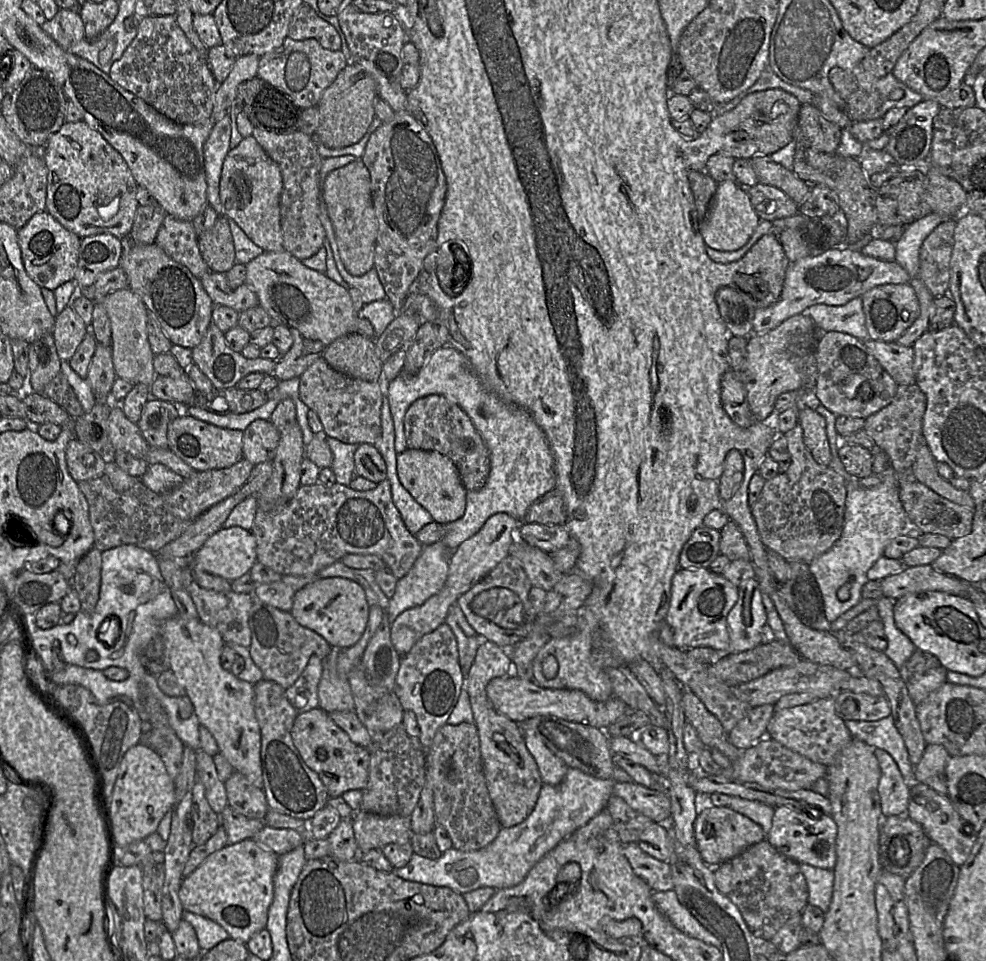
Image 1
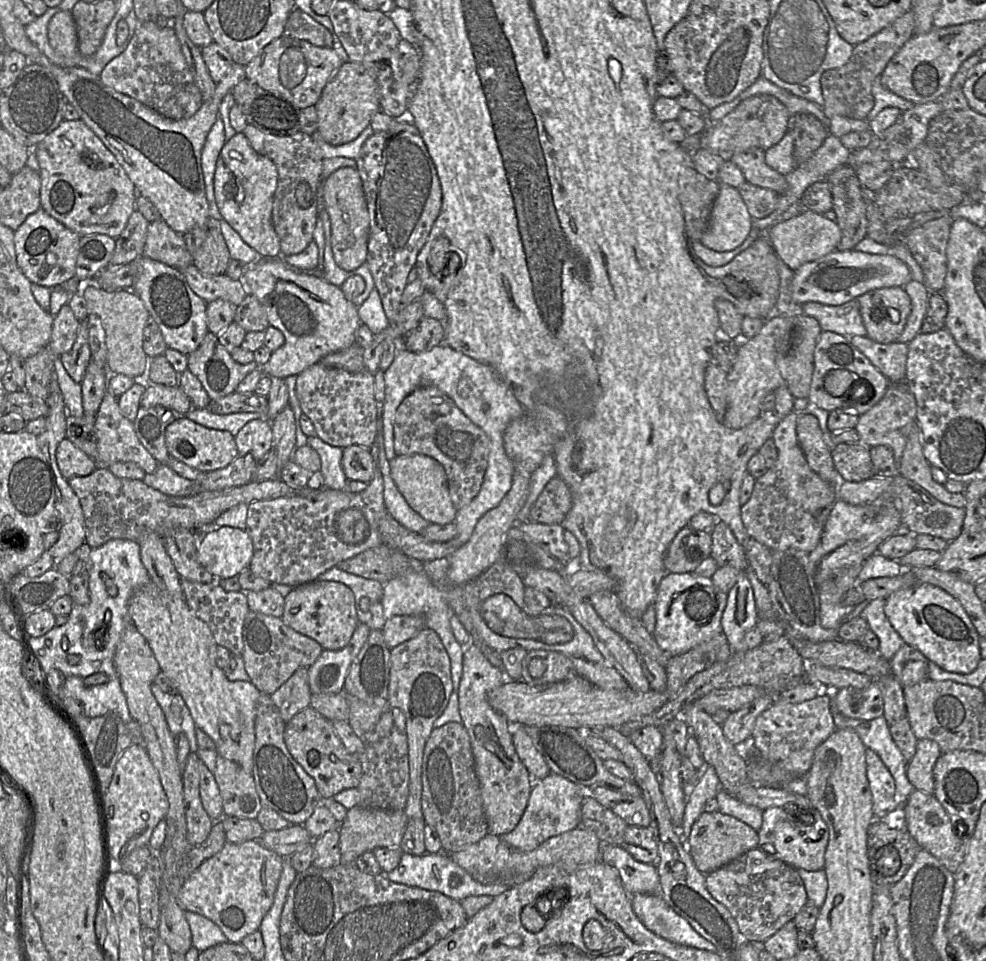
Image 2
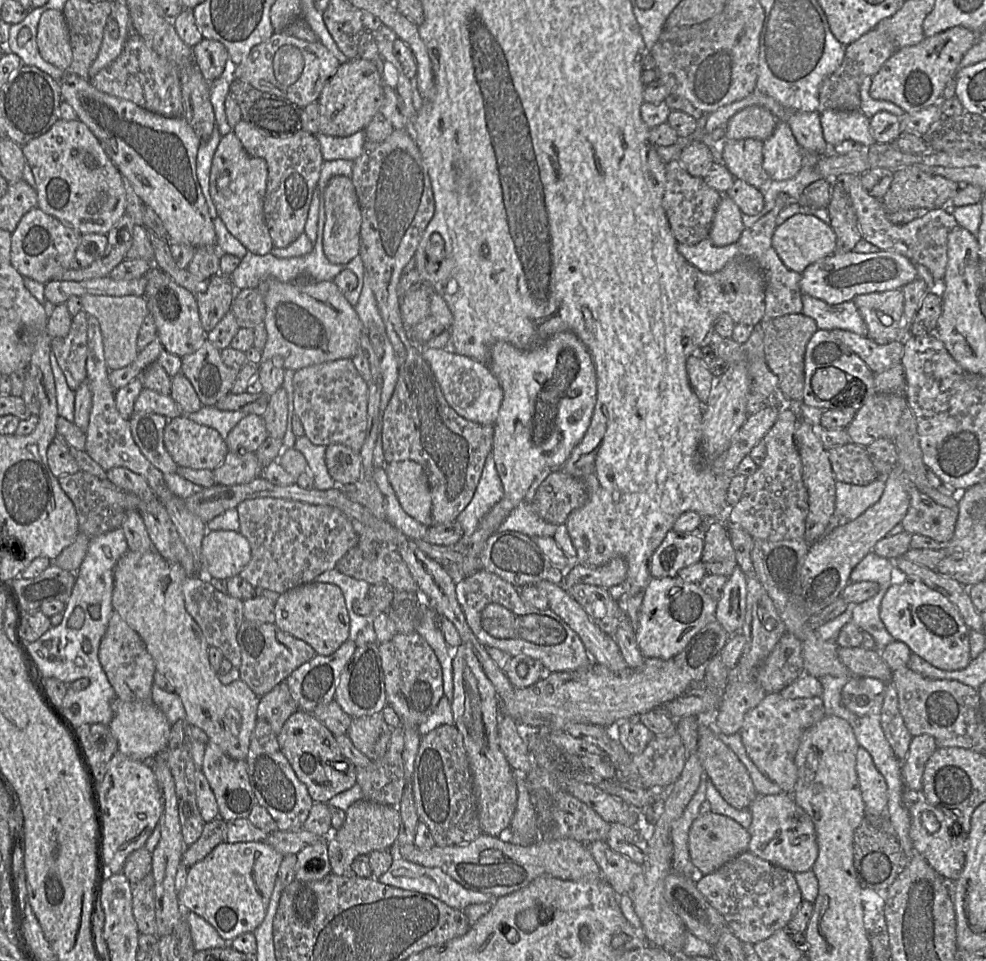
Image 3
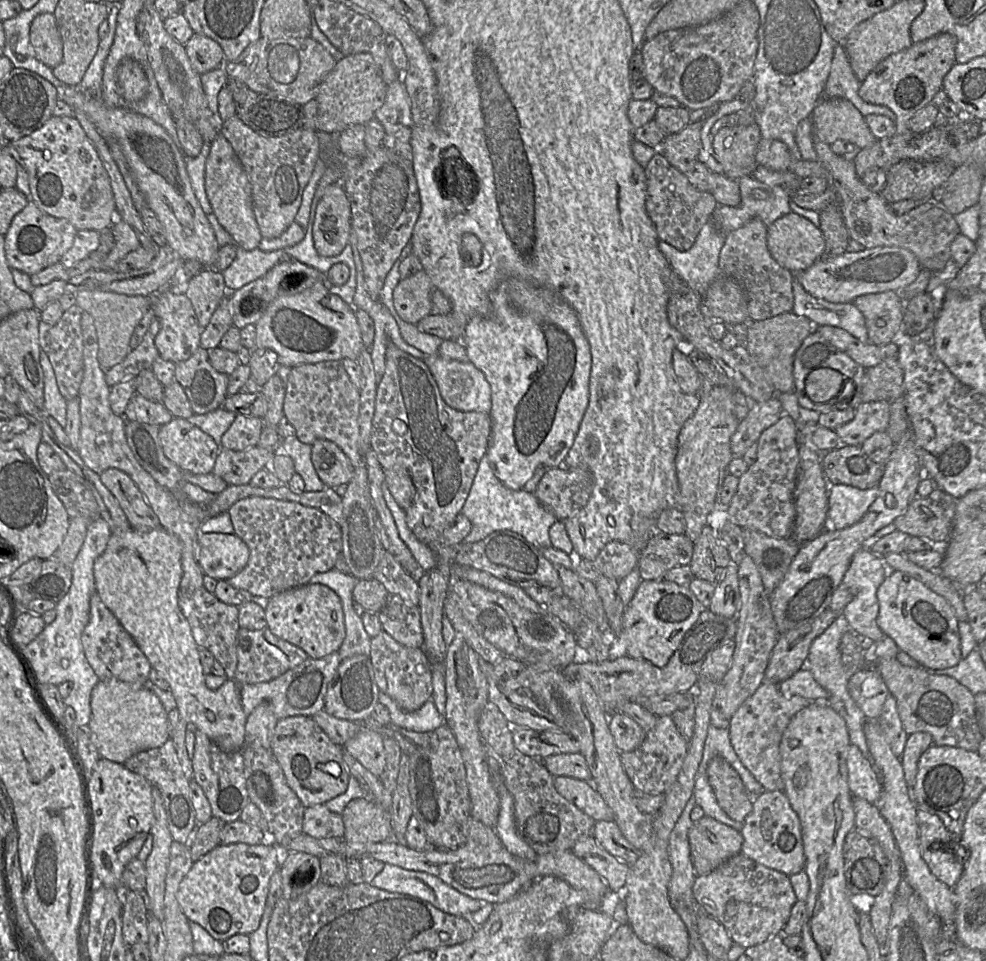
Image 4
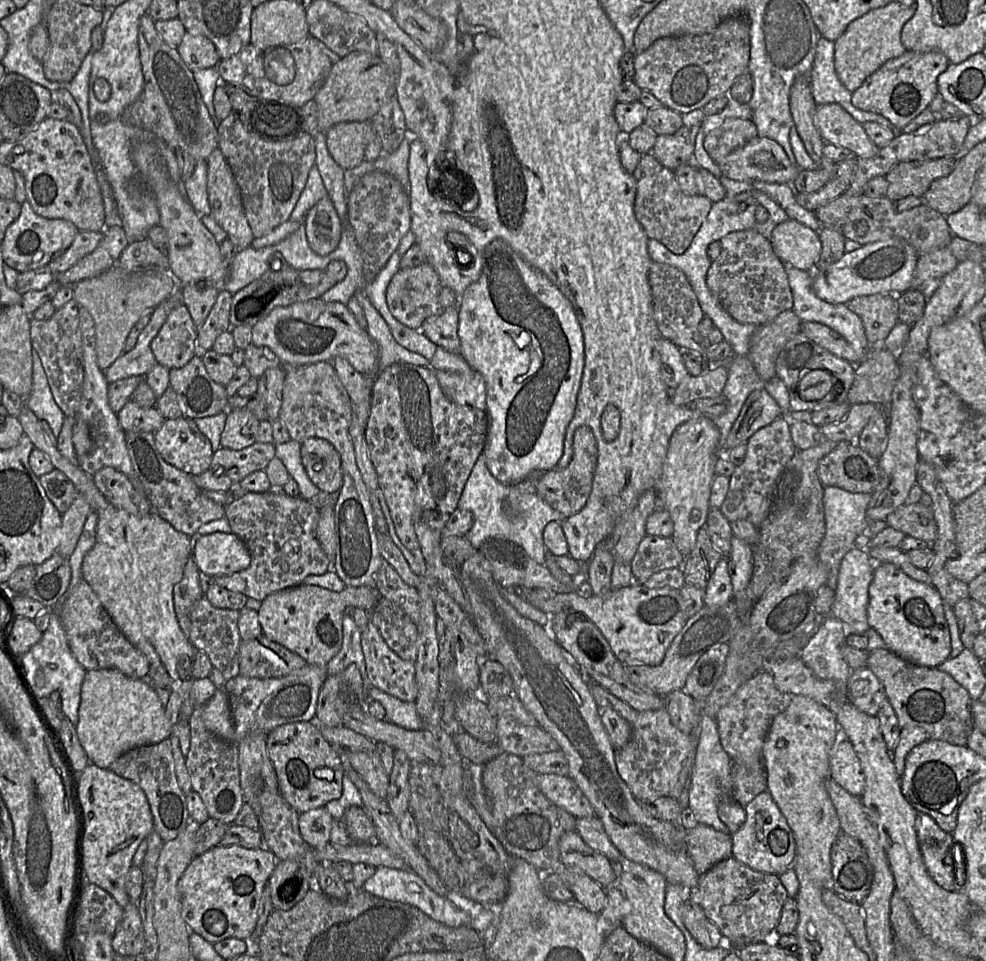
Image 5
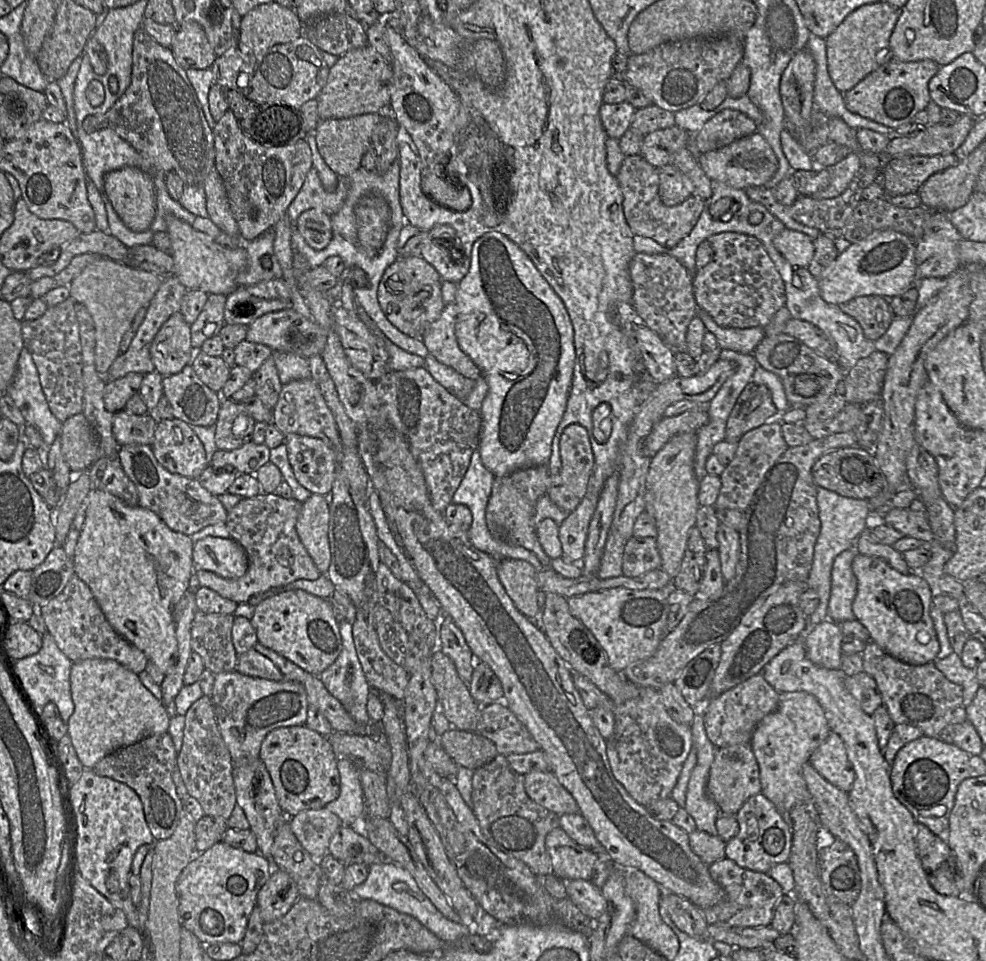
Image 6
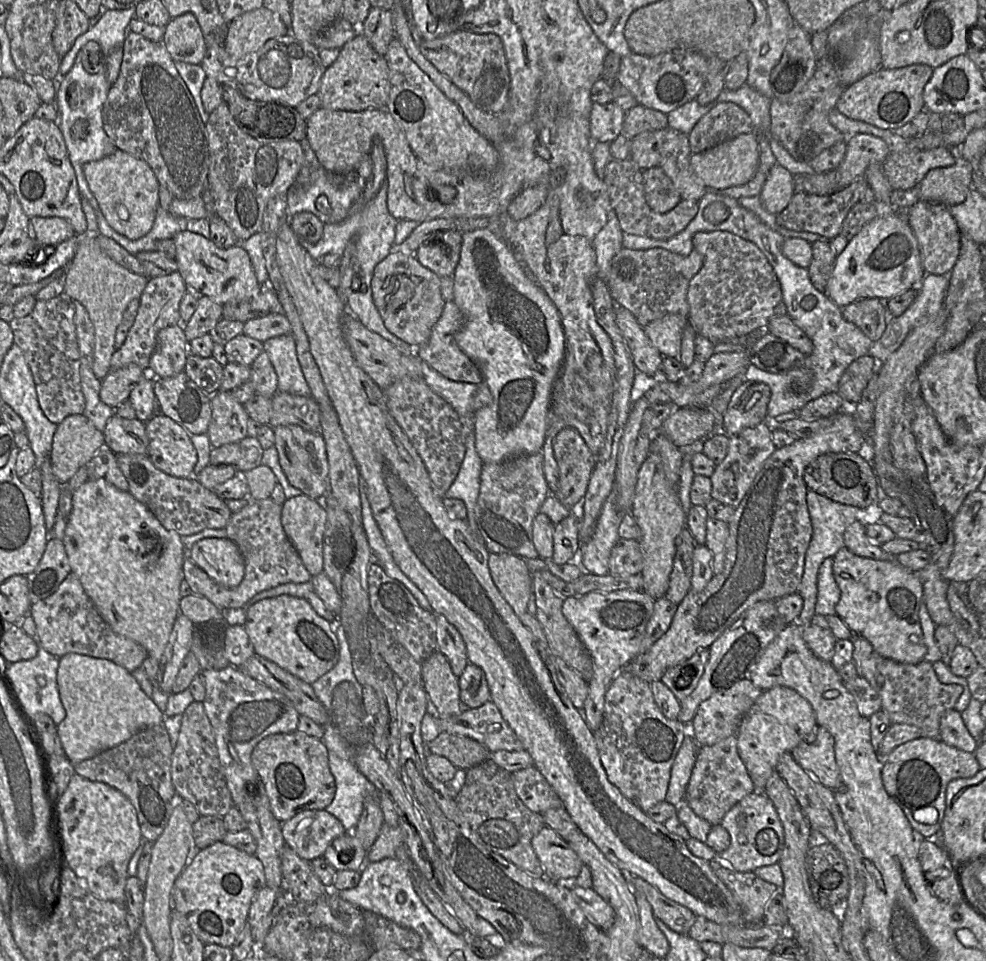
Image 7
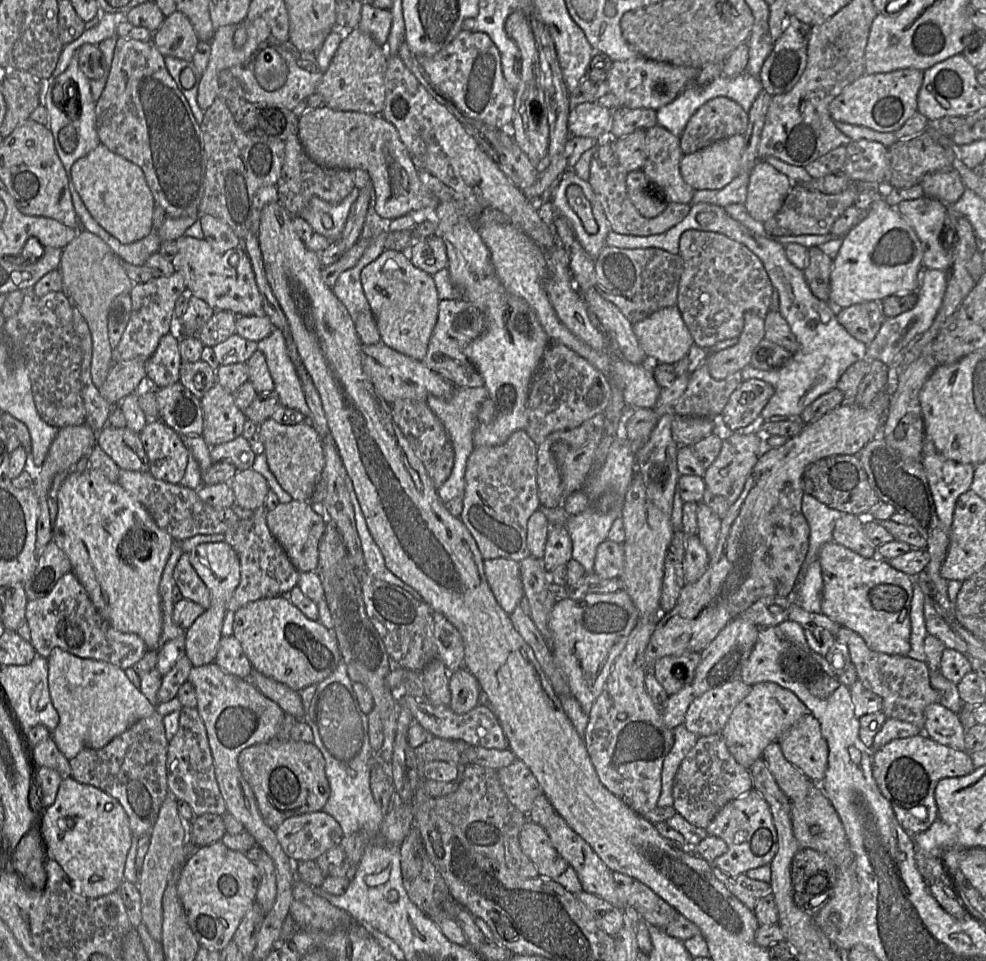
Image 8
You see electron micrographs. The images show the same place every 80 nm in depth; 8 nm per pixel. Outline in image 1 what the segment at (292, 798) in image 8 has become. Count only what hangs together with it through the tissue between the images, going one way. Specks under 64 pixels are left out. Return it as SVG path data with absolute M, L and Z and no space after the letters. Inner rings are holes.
M314 708L299 713L291 729L291 737L305 764L319 776L329 798L341 796L349 790L363 790L367 785L367 747L352 742L348 734L338 727L324 710Z

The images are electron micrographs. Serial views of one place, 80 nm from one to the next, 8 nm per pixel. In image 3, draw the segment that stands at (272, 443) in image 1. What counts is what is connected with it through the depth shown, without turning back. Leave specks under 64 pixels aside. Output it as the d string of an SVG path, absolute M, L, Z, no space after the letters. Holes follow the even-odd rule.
M249 414L229 432L225 442L229 451L256 453L268 436L263 417Z

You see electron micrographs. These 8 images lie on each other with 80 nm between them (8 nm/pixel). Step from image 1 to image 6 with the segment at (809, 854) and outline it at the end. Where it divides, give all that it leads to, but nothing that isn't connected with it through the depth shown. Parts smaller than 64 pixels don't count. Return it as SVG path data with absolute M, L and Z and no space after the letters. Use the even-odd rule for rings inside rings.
M761 793L751 796L737 811L735 818L739 830L737 835L727 842L725 858L742 868L762 873L767 873L778 864L787 863L792 844L791 829L770 800Z

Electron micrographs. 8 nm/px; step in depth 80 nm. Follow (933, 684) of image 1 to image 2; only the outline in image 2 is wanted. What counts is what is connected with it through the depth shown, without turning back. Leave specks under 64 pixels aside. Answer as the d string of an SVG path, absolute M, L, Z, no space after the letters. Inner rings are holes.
M904 644L890 659L892 674L902 686L911 686L928 678L929 660L916 648Z

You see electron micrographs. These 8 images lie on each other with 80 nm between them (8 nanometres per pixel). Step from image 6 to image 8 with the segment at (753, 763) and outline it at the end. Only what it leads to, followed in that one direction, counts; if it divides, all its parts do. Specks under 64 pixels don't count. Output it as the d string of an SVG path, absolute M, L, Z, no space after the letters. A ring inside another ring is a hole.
M702 736L697 738L695 746L683 759L675 775L672 806L690 824L705 829L727 803L745 795L752 787L749 771L731 755L723 736Z

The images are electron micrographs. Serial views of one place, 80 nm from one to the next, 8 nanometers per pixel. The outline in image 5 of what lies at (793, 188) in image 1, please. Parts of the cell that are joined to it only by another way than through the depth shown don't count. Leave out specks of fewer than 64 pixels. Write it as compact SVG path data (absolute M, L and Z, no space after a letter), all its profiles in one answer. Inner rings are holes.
M731 117L707 133L703 145L710 157L719 163L733 150L757 136L757 127L752 119Z

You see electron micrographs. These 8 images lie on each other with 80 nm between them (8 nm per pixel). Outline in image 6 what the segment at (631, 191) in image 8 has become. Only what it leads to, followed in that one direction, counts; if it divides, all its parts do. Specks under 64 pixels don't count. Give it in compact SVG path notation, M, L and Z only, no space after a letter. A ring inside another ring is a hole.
M674 165L658 168L659 195L664 205L674 206L691 196L690 181Z

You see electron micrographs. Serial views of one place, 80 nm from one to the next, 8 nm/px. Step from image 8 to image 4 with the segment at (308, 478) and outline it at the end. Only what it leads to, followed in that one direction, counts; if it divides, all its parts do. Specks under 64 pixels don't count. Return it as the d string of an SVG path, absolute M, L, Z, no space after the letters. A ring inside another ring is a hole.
M316 440L311 445L311 461L327 488L347 485L353 477L353 466L337 444L330 440Z

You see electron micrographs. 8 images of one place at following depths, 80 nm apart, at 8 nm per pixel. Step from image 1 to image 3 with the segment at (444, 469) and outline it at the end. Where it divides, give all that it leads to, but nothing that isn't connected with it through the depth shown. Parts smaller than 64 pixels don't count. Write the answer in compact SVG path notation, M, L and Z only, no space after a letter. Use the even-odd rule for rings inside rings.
M405 460L386 463L385 469L403 510L424 526L432 525L431 494L423 467Z

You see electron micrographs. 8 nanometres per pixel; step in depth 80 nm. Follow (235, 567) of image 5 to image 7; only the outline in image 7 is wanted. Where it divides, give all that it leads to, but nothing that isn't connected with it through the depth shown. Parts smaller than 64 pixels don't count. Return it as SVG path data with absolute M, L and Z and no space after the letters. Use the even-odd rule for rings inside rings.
M227 538L202 539L192 546L189 556L211 579L226 588L238 586L244 577L244 558L238 546Z

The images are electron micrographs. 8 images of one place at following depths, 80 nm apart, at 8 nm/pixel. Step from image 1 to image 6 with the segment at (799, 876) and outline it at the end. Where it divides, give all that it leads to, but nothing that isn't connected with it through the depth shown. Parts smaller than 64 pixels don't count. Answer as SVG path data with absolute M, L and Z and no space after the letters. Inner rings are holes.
M723 858L709 866L711 878L724 891L722 901L714 906L702 909L709 925L728 927L770 926L777 903L784 895L781 886L766 873L755 872L738 866L734 861Z

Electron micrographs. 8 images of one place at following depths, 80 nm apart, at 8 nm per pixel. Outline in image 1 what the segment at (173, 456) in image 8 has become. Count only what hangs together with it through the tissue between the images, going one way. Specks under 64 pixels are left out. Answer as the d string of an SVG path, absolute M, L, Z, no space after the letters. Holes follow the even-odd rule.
M185 413L168 424L168 448L195 471L227 468L244 458L243 431L221 428Z

